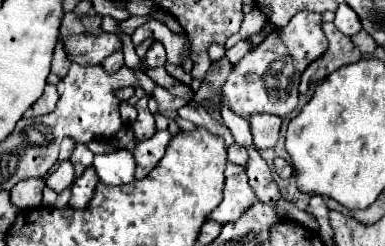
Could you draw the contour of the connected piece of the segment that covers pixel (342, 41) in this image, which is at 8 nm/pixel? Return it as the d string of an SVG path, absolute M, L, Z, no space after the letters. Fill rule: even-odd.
M325 22L323 32L329 40L329 50L321 58L317 58L313 64L309 64L307 70L303 72L301 84L299 84L301 94L305 94L313 84L323 80L325 76L329 76L333 70L361 60L359 48L355 48L353 42L347 36L343 38L343 34L335 28L333 22Z

